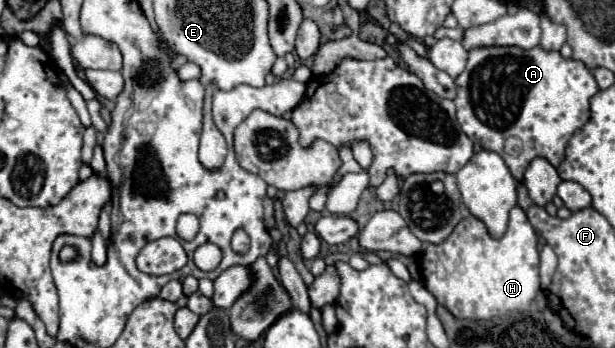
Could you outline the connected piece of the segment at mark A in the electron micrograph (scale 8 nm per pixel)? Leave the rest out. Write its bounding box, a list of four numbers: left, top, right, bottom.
[455,46,599,184]

